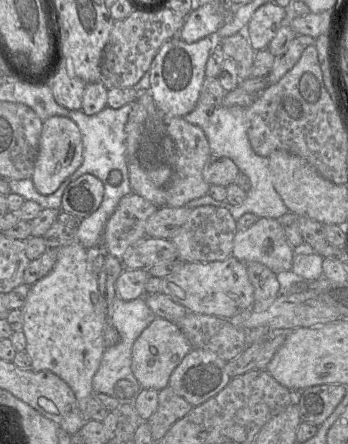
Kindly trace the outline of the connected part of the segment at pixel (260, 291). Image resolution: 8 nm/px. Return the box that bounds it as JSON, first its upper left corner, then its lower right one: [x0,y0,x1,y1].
[245,262,282,312]

